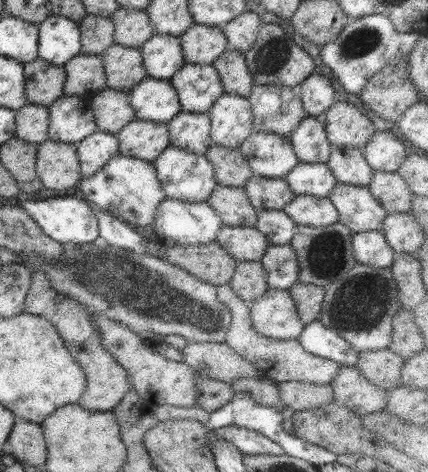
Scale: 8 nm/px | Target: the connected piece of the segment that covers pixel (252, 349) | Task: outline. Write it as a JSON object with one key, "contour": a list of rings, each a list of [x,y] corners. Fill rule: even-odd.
{"contour":[[[228,284],[218,286],[216,289],[217,301],[229,310],[231,316],[223,344],[230,347],[238,356],[250,362],[252,366],[256,366],[260,371],[273,374],[273,380],[276,383],[304,381],[316,385],[324,385],[329,384],[336,377],[340,368],[339,364],[334,363],[332,360],[310,356],[310,353],[304,351],[297,343],[297,340],[275,340],[274,338],[262,337],[252,329],[249,319],[250,304],[242,302]]]}

